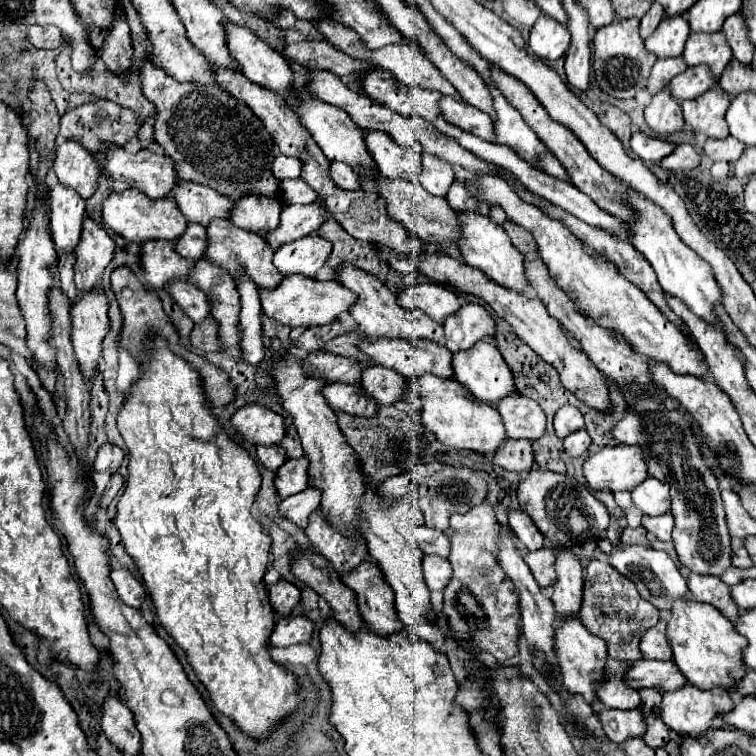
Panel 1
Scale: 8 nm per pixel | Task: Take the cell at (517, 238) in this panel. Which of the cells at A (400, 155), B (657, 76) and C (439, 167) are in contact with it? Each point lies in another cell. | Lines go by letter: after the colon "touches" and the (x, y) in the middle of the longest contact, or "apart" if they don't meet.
A: apart
B: apart
C: apart

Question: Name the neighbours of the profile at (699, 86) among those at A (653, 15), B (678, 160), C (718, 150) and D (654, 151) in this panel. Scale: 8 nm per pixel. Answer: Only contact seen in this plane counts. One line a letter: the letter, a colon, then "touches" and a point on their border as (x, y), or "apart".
A: apart
B: apart
C: apart
D: apart

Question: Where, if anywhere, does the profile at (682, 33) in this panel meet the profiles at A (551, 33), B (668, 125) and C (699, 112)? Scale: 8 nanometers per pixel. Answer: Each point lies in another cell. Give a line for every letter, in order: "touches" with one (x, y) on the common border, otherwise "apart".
A: apart
B: apart
C: apart

